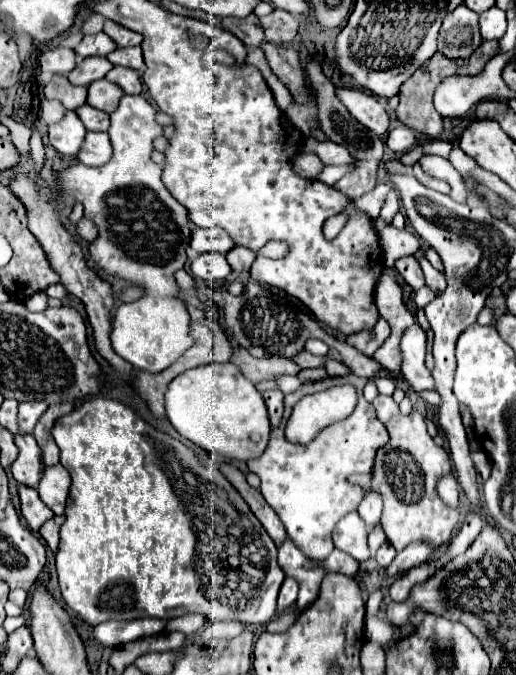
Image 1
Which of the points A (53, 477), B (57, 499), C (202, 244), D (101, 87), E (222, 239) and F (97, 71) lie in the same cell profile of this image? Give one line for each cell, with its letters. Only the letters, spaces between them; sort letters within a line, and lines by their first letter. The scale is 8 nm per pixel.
A B
C E
D
F

